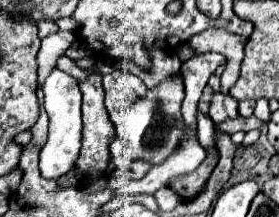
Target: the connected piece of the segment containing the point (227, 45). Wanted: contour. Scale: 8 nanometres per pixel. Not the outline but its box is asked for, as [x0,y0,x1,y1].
[188,29,246,94]

